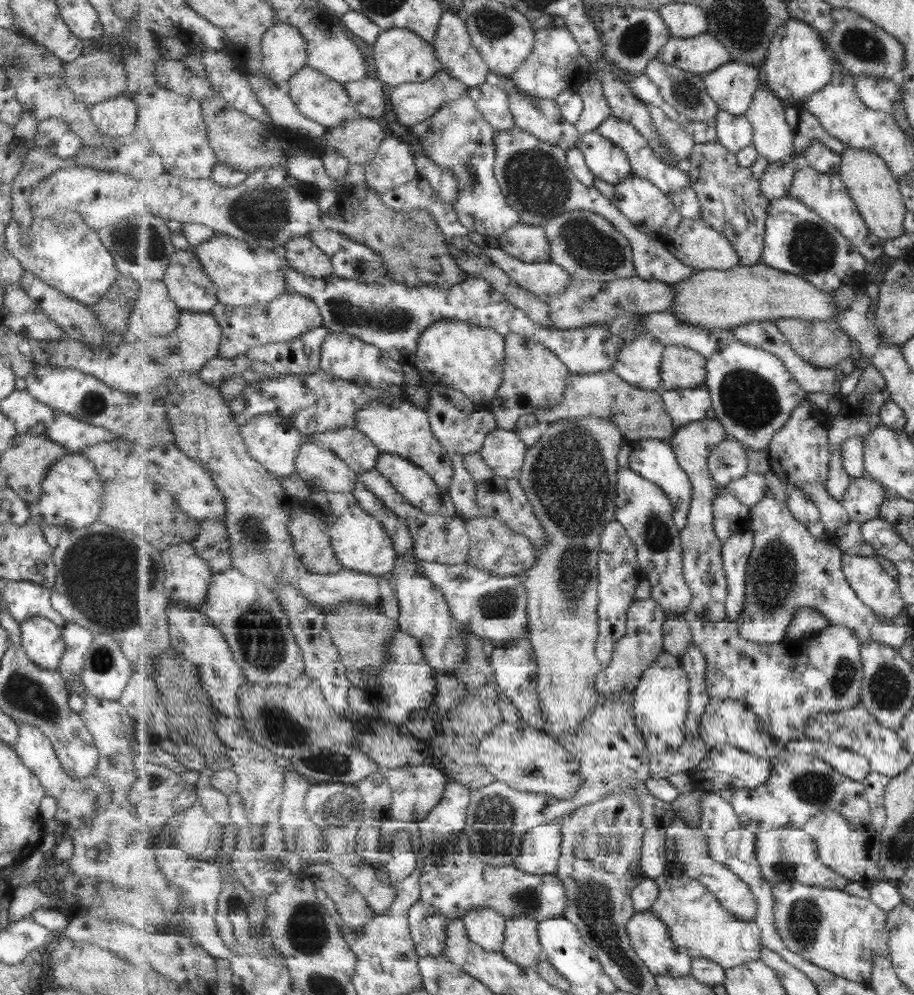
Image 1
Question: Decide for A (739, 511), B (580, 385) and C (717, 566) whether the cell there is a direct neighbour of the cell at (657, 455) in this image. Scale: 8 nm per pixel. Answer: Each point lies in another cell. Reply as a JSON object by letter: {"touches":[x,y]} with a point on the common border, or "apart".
{"A":"apart","B":{"touches":[650,438]},"C":{"touches":[688,477]}}

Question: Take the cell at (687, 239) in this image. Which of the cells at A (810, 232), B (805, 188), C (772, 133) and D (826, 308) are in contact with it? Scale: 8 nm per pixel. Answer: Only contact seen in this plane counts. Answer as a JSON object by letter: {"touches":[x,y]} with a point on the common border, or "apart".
{"A":"apart","B":"apart","C":"apart","D":{"touches":[720,268]}}

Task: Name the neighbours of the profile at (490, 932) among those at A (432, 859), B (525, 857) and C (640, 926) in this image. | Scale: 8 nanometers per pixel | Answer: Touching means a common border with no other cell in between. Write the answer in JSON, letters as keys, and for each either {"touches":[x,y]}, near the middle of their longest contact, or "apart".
{"A":{"touches":[486,907]},"B":"apart","C":"apart"}

